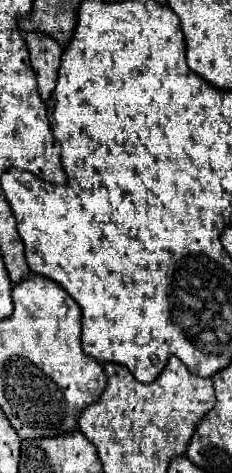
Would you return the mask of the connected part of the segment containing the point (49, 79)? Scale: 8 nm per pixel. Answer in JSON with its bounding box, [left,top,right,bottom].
[25,32,61,100]

